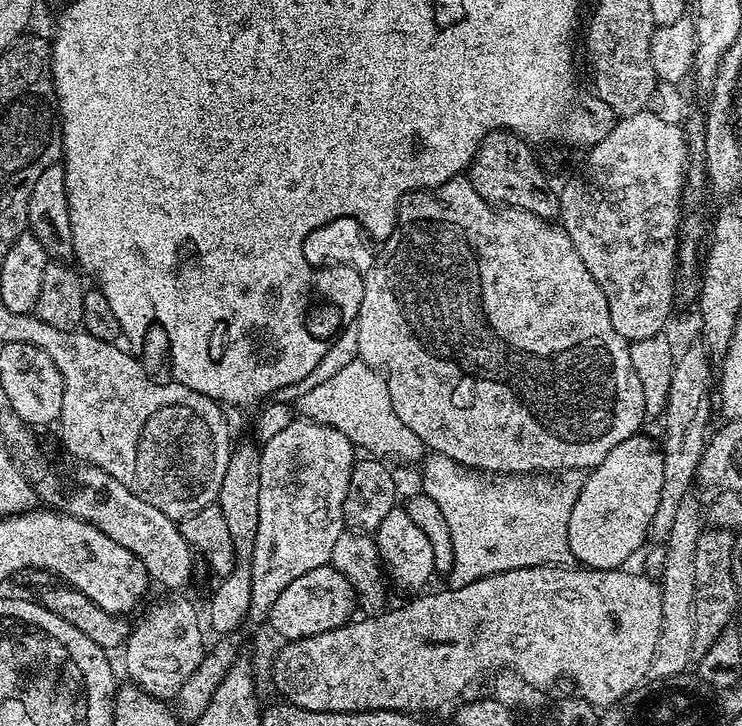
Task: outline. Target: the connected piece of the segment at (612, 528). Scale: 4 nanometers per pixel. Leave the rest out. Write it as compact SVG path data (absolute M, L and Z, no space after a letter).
M642 432L636 433L626 438L624 442L620 442L618 446L614 446L602 463L591 469L585 477L583 488L571 508L568 523L568 541L577 565L598 570L623 569L627 565L624 563L640 547L639 552L645 547L644 539L646 541L649 539L653 516L661 500L665 466L664 453L659 441L644 435Z

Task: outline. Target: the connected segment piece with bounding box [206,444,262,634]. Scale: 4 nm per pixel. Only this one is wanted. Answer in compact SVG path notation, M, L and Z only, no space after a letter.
M244 444L235 449L232 453L232 457L230 458L230 462L226 466L226 478L222 478L222 486L220 487L220 493L216 496L216 503L220 505L220 509L222 510L223 516L226 518L226 527L230 530L230 538L234 542L234 554L236 555L236 566L234 570L229 574L229 576L223 577L219 581L220 584L216 589L212 592L212 601L208 604L208 618L206 614L206 620L212 623L212 628L216 632L216 634L232 634L232 631L235 630L236 627L239 626L240 623L245 623L248 620L248 610L249 610L249 600L250 600L250 578L252 577L252 559L254 558L254 538L258 538L258 486L260 485L260 479L262 478L262 466L260 465L260 448L255 444Z

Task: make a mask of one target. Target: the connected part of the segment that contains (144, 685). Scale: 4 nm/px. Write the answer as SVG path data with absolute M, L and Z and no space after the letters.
M168 594L156 601L133 625L125 641L124 668L133 685L163 701L175 699L190 674L206 654L202 636L202 618L184 594Z

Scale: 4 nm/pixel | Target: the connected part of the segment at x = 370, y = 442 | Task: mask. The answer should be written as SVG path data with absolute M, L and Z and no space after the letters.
M359 358L341 368L329 380L298 397L294 410L301 419L328 425L350 438L357 449L364 448L370 451L367 453L380 458L396 456L418 464L428 450L418 434L414 434L410 426L406 426L395 413L384 376Z

